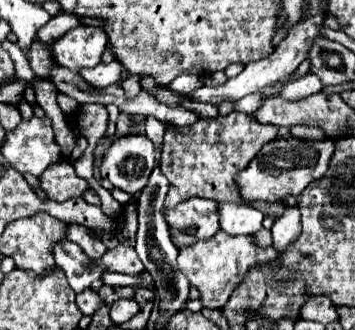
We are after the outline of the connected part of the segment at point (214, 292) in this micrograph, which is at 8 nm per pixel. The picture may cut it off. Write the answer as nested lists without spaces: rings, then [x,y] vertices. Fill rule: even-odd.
[[[219,231],[215,237],[209,241],[199,241],[191,247],[185,247],[179,251],[179,269],[185,273],[185,277],[191,281],[193,287],[199,289],[201,293],[201,303],[203,307],[209,309],[223,309],[223,305],[229,301],[233,289],[243,281],[245,273],[259,265],[259,263],[269,263],[277,257],[275,247],[257,247],[253,245],[251,237],[231,237],[223,231]]]

